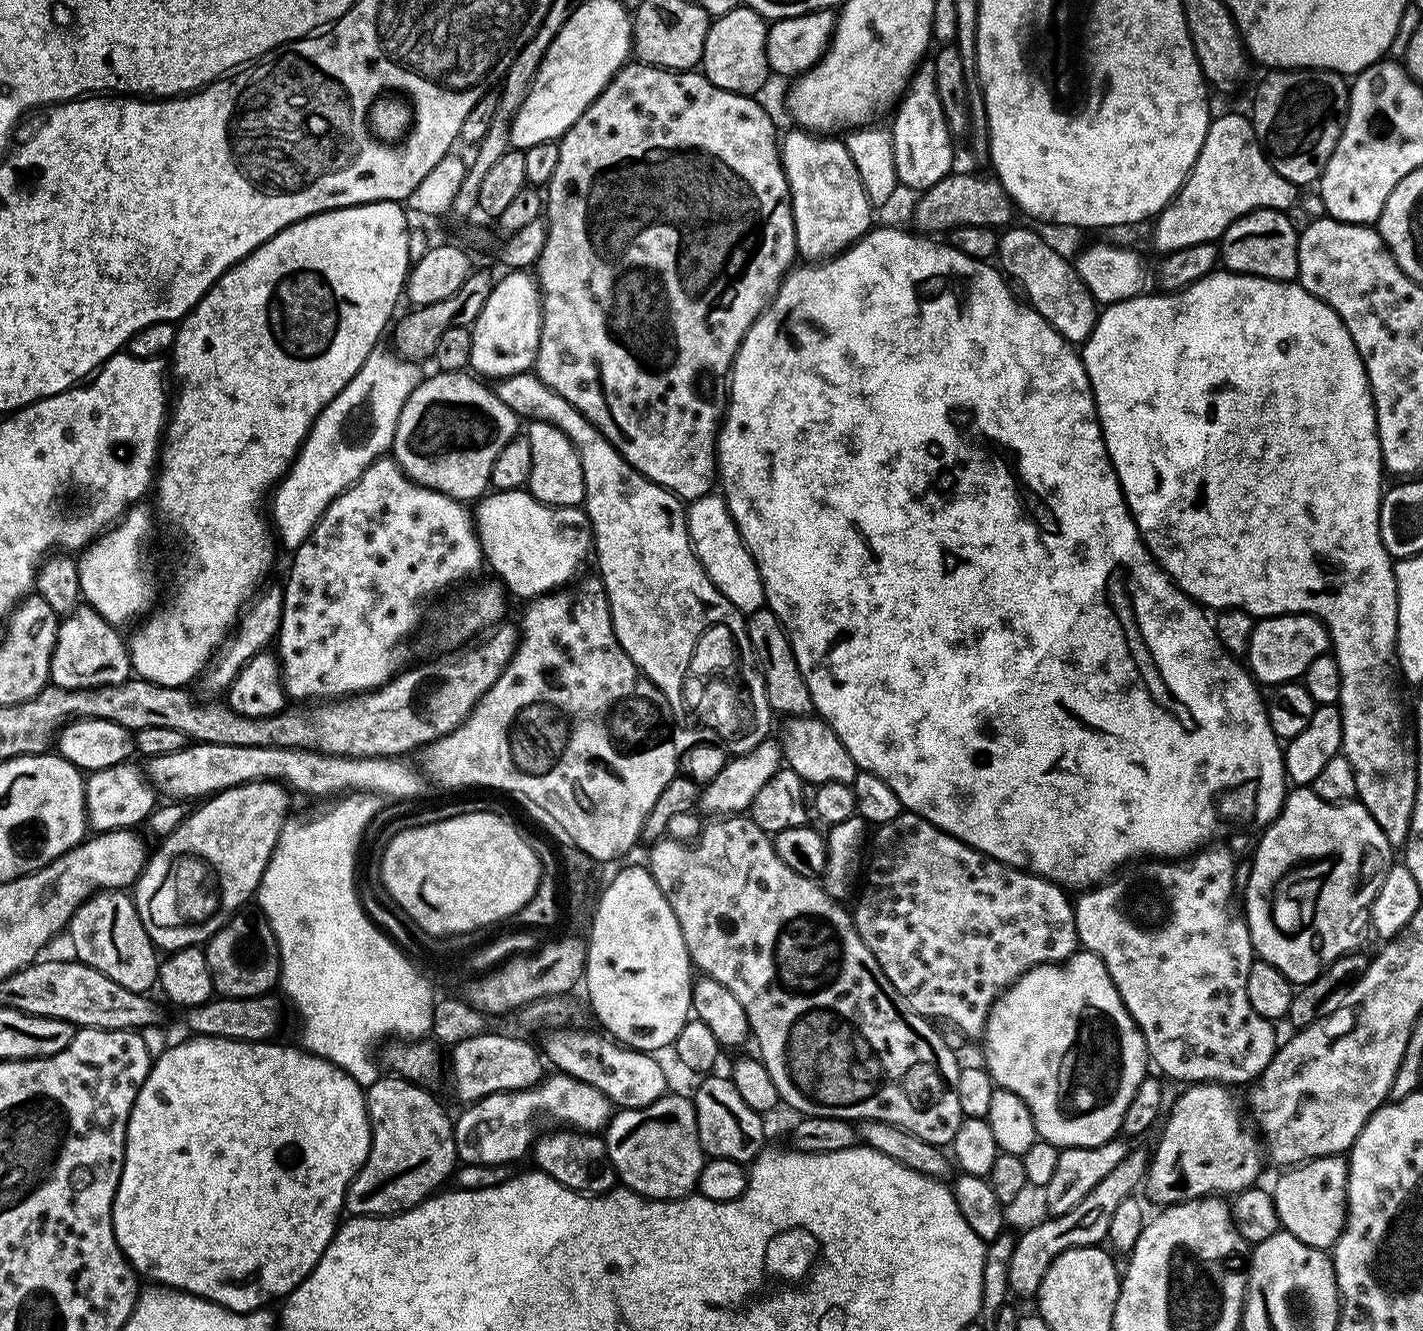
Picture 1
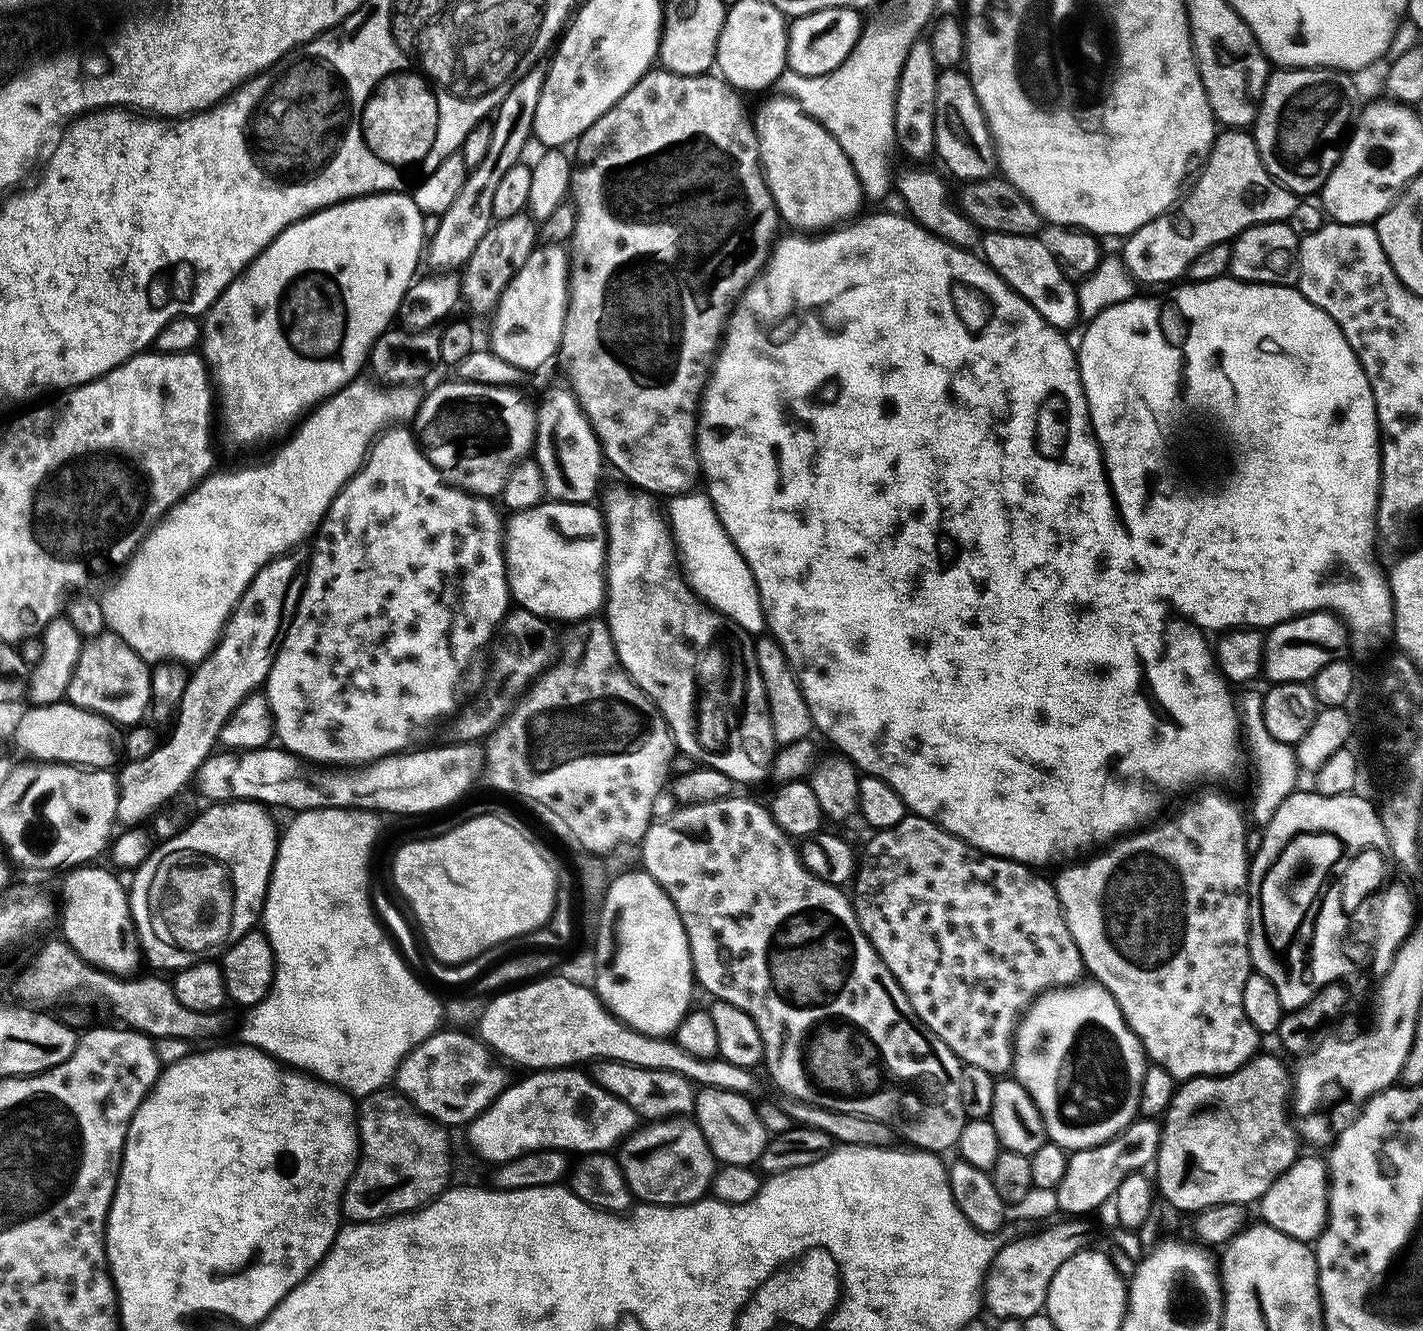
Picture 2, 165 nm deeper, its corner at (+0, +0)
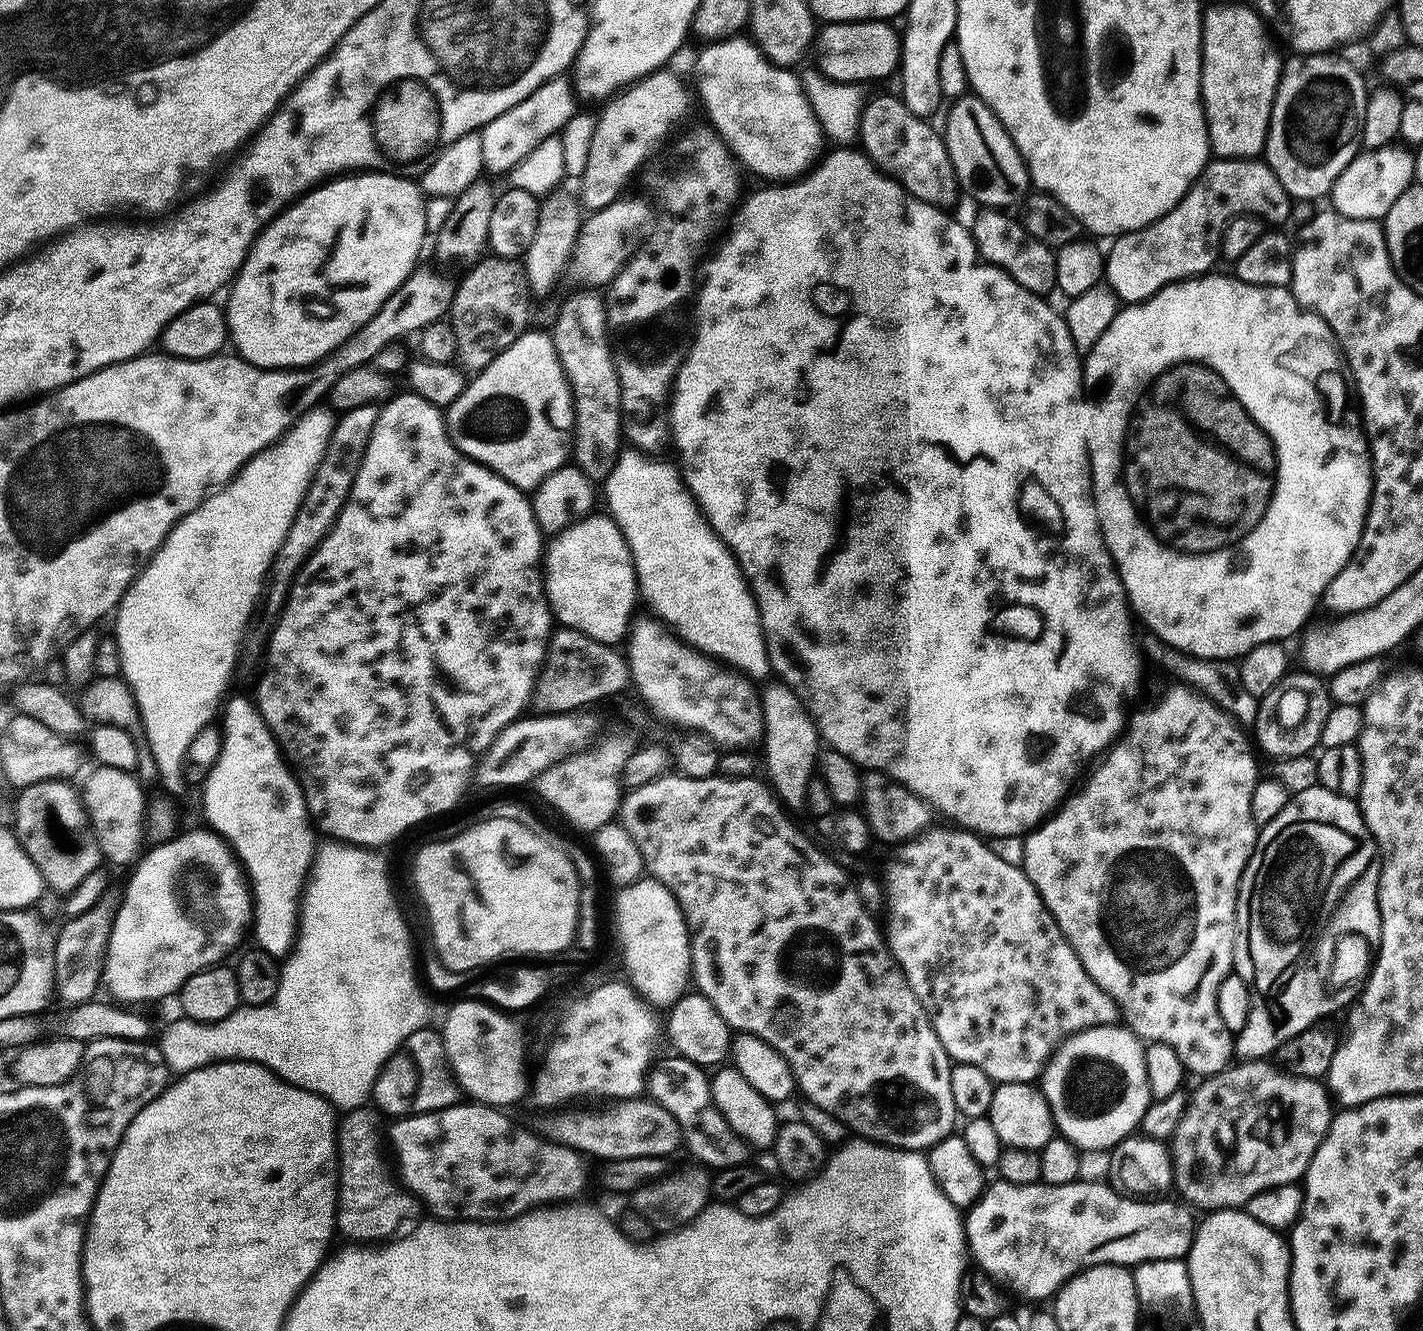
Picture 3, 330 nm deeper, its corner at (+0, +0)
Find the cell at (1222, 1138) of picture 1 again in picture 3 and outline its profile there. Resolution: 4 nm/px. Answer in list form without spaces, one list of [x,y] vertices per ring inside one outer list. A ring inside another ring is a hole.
[[[1248,1058],[1245,1061],[1245,1064],[1233,1063],[1224,1071],[1217,1072],[1215,1076],[1199,1081],[1200,1085],[1197,1086],[1196,1093],[1187,1097],[1182,1118],[1178,1122],[1175,1134],[1170,1137],[1172,1178],[1175,1191],[1180,1191],[1189,1200],[1184,1199],[1189,1205],[1197,1204],[1198,1207],[1204,1208],[1203,1210],[1219,1210],[1222,1208],[1240,1210],[1248,1205],[1250,1198],[1254,1198],[1254,1194],[1262,1194],[1262,1190],[1270,1190],[1283,1184],[1297,1183],[1307,1172],[1308,1164],[1314,1158],[1320,1143],[1323,1142],[1324,1135],[1328,1133],[1328,1126],[1331,1124],[1334,1115],[1329,1093],[1319,1079],[1307,1080],[1304,1076],[1294,1076],[1290,1072],[1285,1072],[1283,1067],[1277,1066],[1275,1063],[1273,1063],[1274,1065],[1267,1064],[1269,1061],[1264,1058]]]

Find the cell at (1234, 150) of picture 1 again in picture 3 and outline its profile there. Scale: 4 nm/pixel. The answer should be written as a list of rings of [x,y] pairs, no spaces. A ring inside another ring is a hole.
[[[1245,158],[1243,160],[1209,159],[1202,175],[1188,189],[1188,193],[1174,205],[1168,213],[1157,220],[1133,232],[1126,232],[1115,237],[1116,248],[1106,252],[1106,284],[1113,289],[1117,297],[1128,302],[1136,302],[1141,298],[1153,296],[1156,289],[1163,288],[1166,282],[1189,279],[1190,274],[1200,274],[1205,271],[1204,264],[1212,260],[1212,252],[1219,249],[1220,233],[1234,216],[1259,216],[1266,218],[1272,226],[1280,226],[1284,216],[1292,212],[1293,197],[1285,192],[1282,182],[1260,158]]]

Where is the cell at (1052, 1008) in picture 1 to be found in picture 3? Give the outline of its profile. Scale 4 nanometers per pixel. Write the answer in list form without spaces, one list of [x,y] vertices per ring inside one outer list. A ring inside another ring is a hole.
[[[1101,1026],[1098,1028],[1084,1028],[1081,1032],[1073,1032],[1072,1035],[1060,1040],[1058,1047],[1049,1056],[1042,1073],[1042,1091],[1044,1097],[1048,1099],[1048,1104],[1052,1108],[1052,1123],[1055,1131],[1063,1136],[1065,1140],[1075,1144],[1081,1150],[1087,1148],[1105,1148],[1111,1150],[1116,1147],[1122,1140],[1128,1139],[1139,1129],[1140,1120],[1144,1117],[1145,1110],[1148,1109],[1150,1097],[1148,1095],[1148,1079],[1146,1078],[1146,1062],[1144,1061],[1145,1045],[1135,1032],[1124,1026]]]

